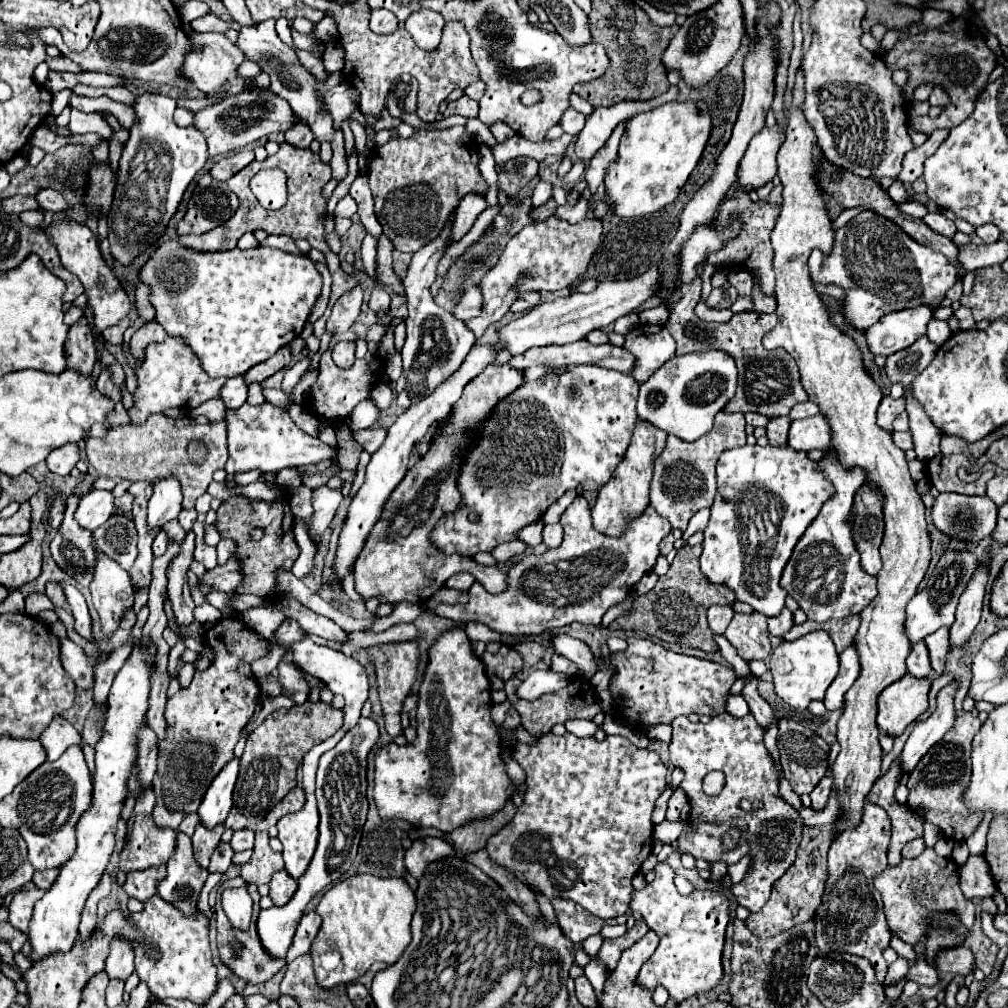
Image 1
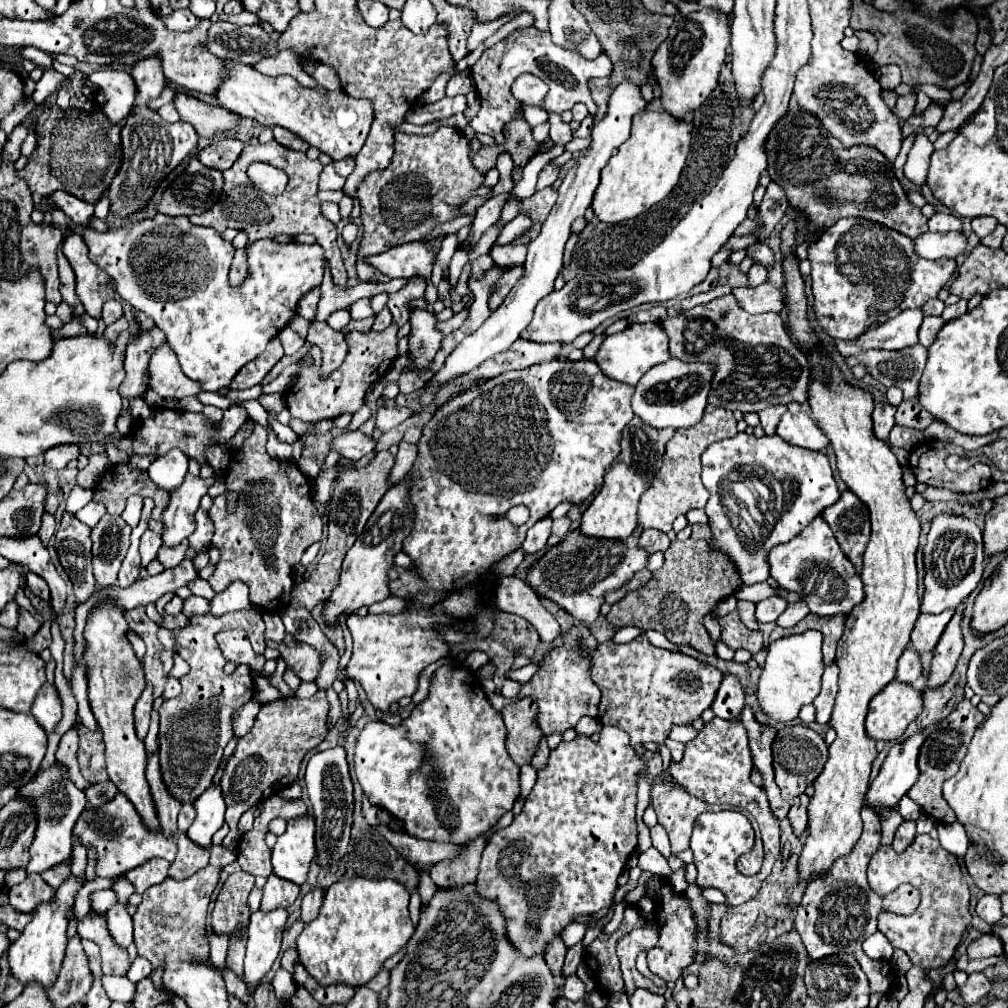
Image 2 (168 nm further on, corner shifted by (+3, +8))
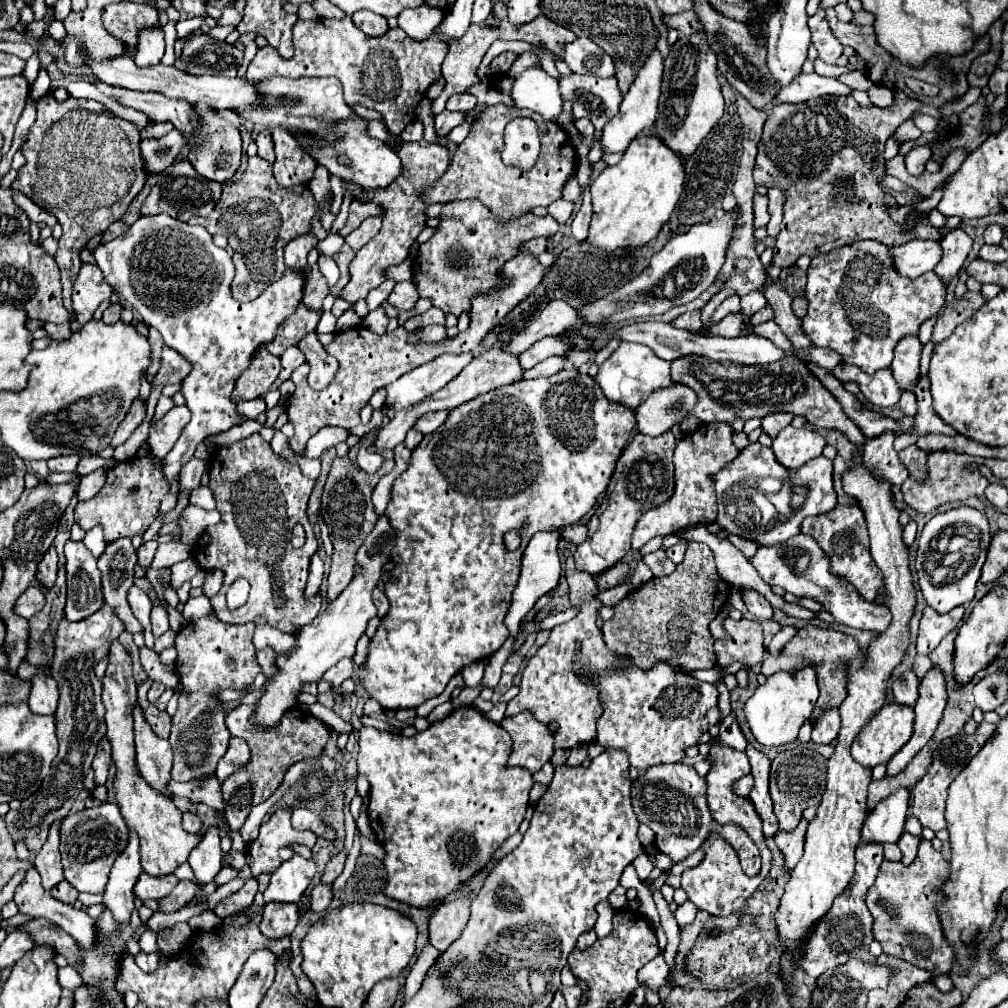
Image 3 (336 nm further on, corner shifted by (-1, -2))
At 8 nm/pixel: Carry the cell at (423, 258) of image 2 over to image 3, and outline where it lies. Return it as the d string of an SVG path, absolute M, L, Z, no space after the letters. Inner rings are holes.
M385 279L377 289L373 289L373 291L367 295L367 305L369 305L369 309L371 309L371 311L377 309L377 307L389 297L389 293L393 291L395 285L397 285L397 281L393 281L393 279Z

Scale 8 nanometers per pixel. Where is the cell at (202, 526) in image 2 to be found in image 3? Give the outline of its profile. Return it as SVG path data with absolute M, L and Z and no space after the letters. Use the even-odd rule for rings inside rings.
M199 487L197 491L193 491L191 497L189 497L189 501L191 501L191 505L207 509L207 511L215 509L215 497L213 497L213 493L211 493L209 487Z

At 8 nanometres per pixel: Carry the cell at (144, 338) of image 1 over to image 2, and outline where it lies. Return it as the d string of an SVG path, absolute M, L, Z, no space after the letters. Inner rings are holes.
M153 327L149 333L141 331L139 337L131 339L125 353L125 381L119 387L119 393L123 399L135 399L143 397L149 389L149 357L155 353L159 345L165 343L165 335L161 329Z

